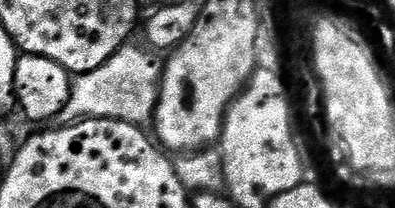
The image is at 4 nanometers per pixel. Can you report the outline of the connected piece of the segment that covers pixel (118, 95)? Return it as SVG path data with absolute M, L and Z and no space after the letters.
M129 43L122 46L113 57L106 59L106 63L102 63L102 67L89 73L81 73L73 80L72 94L58 118L60 125L71 125L74 121L97 117L144 127L147 126L147 121L149 124L153 120L162 61L147 48L137 45Z

